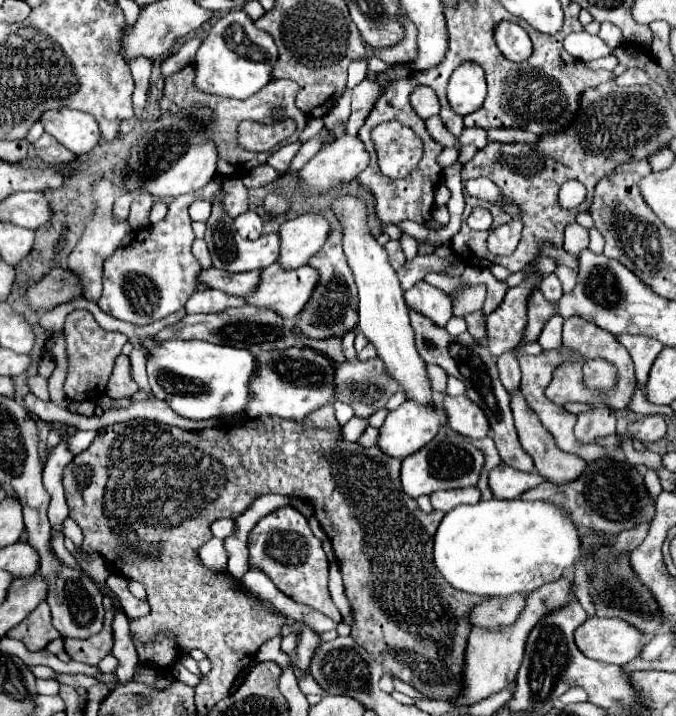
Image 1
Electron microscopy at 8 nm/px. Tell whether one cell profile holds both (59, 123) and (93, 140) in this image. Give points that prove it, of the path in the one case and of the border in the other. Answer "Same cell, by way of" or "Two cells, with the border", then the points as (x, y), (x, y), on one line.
Same cell, by way of (76, 130)

